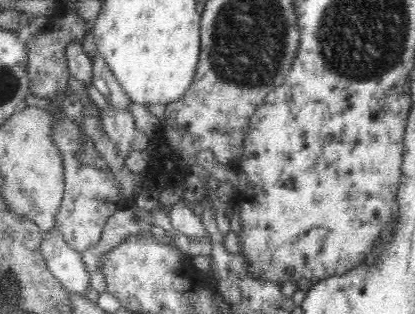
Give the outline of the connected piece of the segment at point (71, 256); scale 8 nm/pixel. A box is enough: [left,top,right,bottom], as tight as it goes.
[40,228,92,297]

